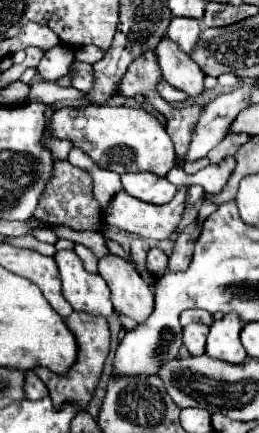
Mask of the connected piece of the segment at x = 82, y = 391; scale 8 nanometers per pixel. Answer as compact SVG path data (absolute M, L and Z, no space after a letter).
M73 312L69 318L65 318L65 324L67 328L73 332L75 340L77 340L77 360L75 364L71 366L71 370L65 374L65 376L57 376L53 374L51 370L47 368L41 368L37 366L33 372L45 382L45 386L49 388L49 394L53 398L53 404L59 408L63 402L75 402L79 406L79 410L85 410L93 392L95 392L95 386L99 382L99 376L101 376L101 370L103 370L103 364L105 364L105 358L109 354L109 342L111 342L111 332L109 332L109 324L107 324L107 318L101 318L101 316L95 316L95 314L85 314L85 312Z

